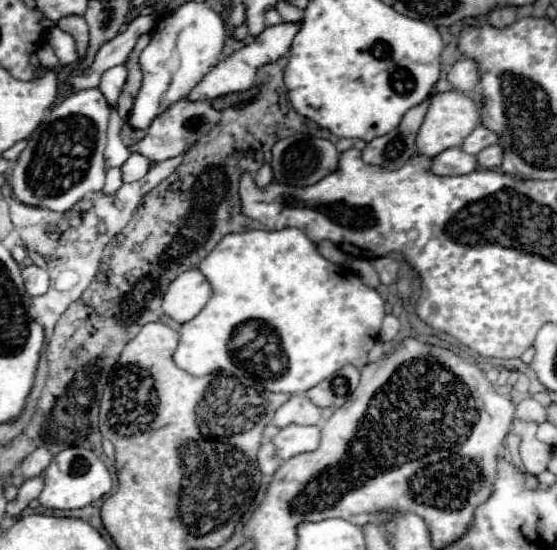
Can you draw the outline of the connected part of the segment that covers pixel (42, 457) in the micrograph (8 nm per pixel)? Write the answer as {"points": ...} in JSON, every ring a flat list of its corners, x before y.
{"points":[[38,447,38,449,34,449,34,451,20,463,20,471,24,473,26,479,36,477,38,473,42,473,42,471,46,469,46,465,50,465,52,457,54,457,54,455,52,455,46,447]]}

